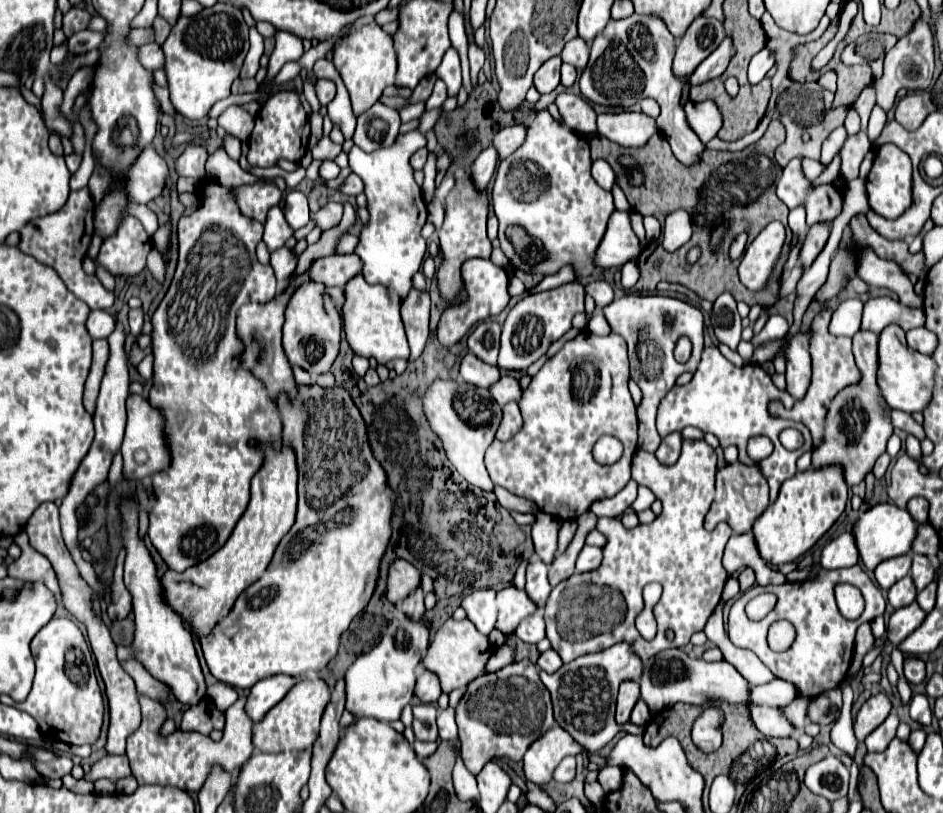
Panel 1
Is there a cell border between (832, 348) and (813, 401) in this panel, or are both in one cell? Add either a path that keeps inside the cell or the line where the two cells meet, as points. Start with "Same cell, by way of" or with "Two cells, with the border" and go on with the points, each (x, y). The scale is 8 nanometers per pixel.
Same cell, by way of (826, 375)

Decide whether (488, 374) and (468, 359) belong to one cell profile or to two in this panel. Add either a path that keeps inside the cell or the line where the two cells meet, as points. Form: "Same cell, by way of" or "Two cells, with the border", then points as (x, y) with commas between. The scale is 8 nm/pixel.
Same cell, by way of (479, 367)

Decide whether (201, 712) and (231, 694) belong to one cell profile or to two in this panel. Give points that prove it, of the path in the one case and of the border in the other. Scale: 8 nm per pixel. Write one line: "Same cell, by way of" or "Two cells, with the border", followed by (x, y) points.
Two cells, with the border (206, 695), (208, 695), (208, 697), (210, 697), (210, 699), (214, 701), (214, 704), (216, 705), (217, 709), (220, 709), (220, 711), (225, 713)

